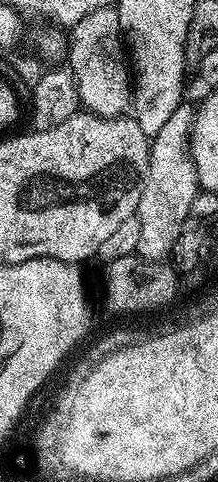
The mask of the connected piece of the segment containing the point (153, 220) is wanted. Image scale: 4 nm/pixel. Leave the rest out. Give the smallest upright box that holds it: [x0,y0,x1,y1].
[135,103,199,262]

